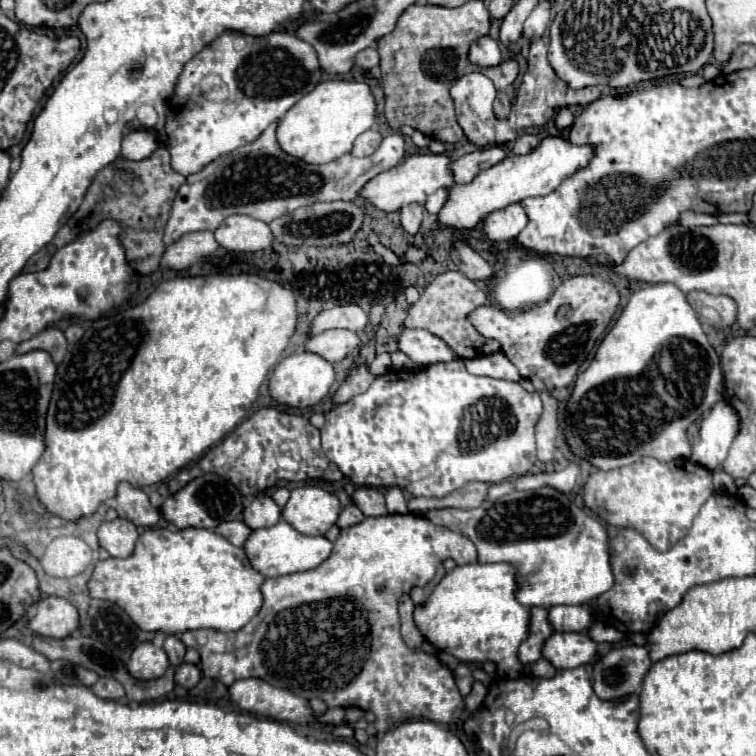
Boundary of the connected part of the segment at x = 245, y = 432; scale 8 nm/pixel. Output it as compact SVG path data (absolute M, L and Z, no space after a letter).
M261 408L251 418L241 422L219 446L213 446L203 460L197 460L191 470L189 466L183 468L175 478L169 480L169 492L175 494L175 490L181 490L191 478L197 478L199 474L217 472L223 478L227 478L231 484L235 484L241 494L245 496L257 496L259 492L269 490L277 480L341 480L343 474L339 468L327 460L327 456L321 450L319 444L319 430L309 424L307 418L299 418L299 414L289 414L277 408Z

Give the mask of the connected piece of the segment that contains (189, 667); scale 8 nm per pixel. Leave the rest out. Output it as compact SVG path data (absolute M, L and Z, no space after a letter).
M181 664L177 670L175 670L175 684L183 686L183 688L193 688L197 686L201 678L201 670L195 666L195 664Z

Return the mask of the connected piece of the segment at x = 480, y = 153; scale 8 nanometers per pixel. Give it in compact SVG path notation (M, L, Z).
M497 144L485 146L483 150L475 150L471 154L465 154L453 162L455 182L471 182L481 170L491 168L493 164L501 162L503 158L505 158L505 150Z

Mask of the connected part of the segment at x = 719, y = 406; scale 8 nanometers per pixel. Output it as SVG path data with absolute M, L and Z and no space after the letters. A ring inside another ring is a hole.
M725 400L717 402L711 412L701 420L699 442L693 448L691 460L705 466L707 470L719 468L727 458L727 450L737 430L739 414L735 414L735 410Z

